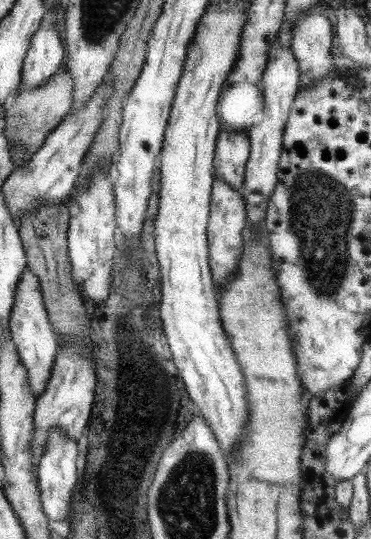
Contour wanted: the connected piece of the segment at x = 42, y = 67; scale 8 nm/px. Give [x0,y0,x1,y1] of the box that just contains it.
[21,17,63,91]

